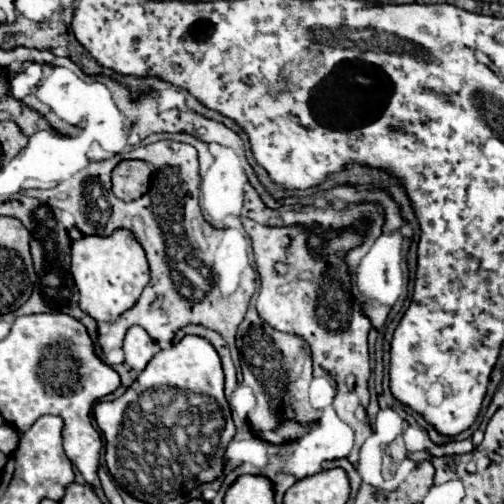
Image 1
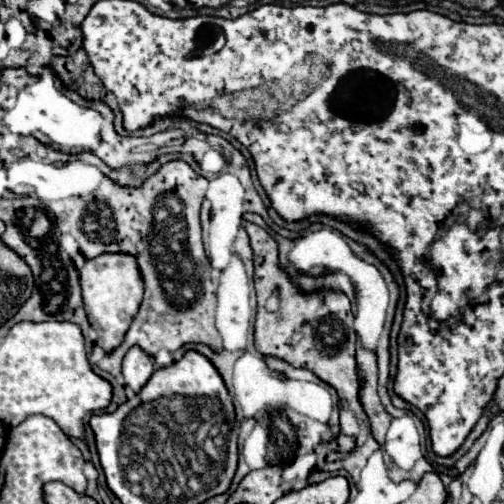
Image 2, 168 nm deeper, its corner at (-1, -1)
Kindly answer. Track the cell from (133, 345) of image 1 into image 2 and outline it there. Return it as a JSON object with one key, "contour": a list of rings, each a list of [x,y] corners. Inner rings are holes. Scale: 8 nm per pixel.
{"contour":[[[139,345],[131,347],[123,359],[123,377],[129,391],[137,393],[155,371],[153,357],[147,355]]]}

